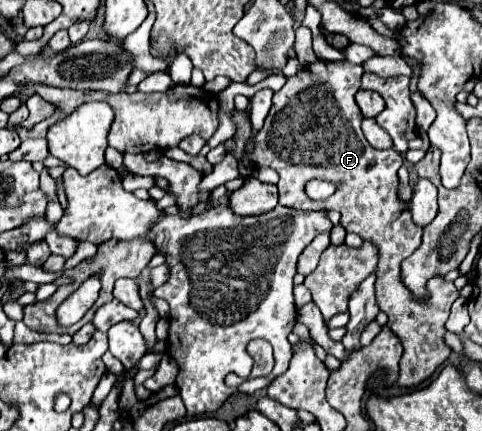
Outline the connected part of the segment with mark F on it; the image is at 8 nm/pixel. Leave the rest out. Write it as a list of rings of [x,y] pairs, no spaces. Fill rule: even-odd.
[[[317,59],[311,65],[305,65],[297,75],[287,79],[283,89],[279,89],[273,97],[271,115],[265,119],[263,131],[255,137],[255,151],[251,153],[251,161],[255,167],[271,167],[279,173],[279,203],[285,207],[293,207],[299,211],[339,211],[341,213],[341,225],[349,233],[357,233],[365,241],[373,241],[379,247],[379,265],[377,275],[379,281],[375,283],[377,289],[377,305],[381,311],[387,313],[389,321],[387,327],[393,331],[393,335],[399,337],[403,345],[403,357],[401,357],[401,375],[397,385],[399,387],[417,387],[419,383],[427,381],[435,369],[451,355],[451,349],[445,345],[445,321],[449,317],[449,309],[453,301],[457,299],[457,289],[451,281],[445,281],[443,277],[431,277],[427,281],[427,289],[431,293],[431,299],[427,305],[415,305],[415,299],[407,293],[407,287],[401,283],[401,263],[405,257],[409,257],[419,245],[423,227],[415,225],[411,219],[409,203],[401,203],[397,197],[397,169],[403,165],[403,157],[395,149],[373,149],[361,131],[363,115],[355,103],[355,93],[361,87],[363,67],[353,65],[349,61],[345,63],[333,63]],[[311,179],[329,179],[341,183],[341,189],[327,199],[325,203],[315,203],[307,199],[303,185]]]

